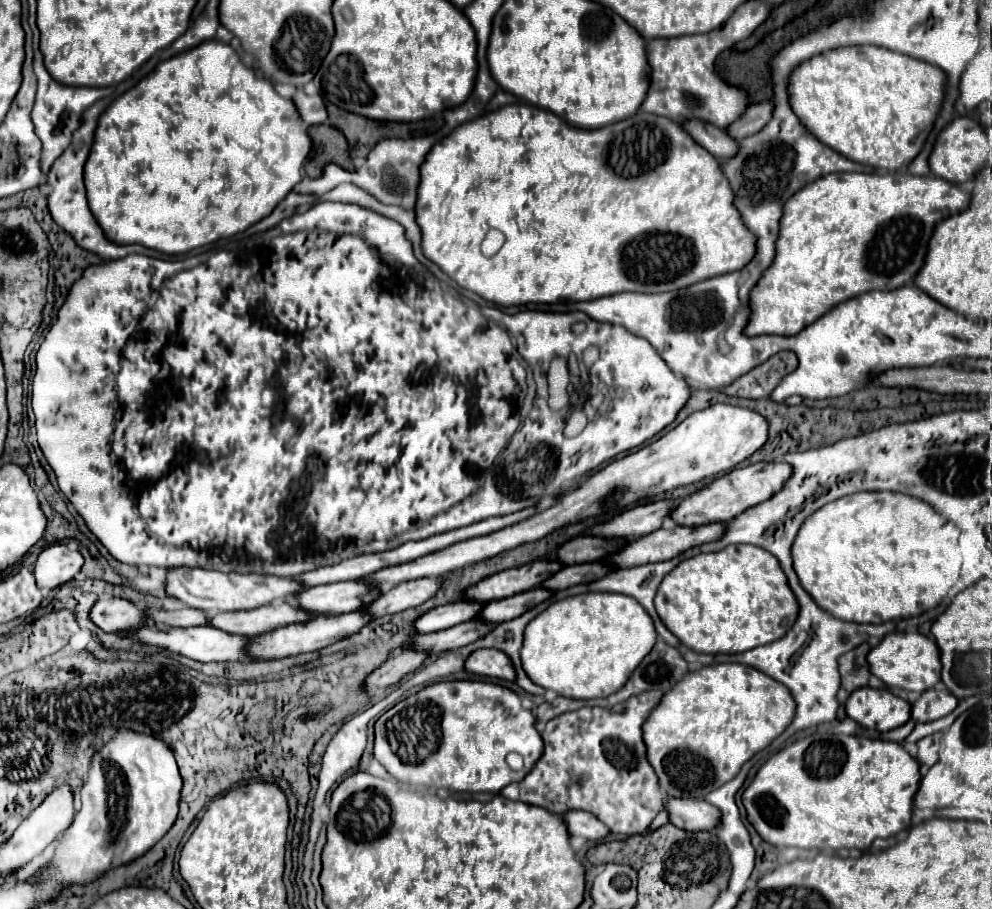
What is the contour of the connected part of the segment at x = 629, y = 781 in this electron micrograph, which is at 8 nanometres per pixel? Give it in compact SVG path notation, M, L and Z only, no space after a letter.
M654 690L646 694L638 694L630 698L630 704L624 704L620 714L612 714L608 708L582 708L574 712L566 712L554 720L550 720L542 732L544 754L534 764L530 774L520 782L520 800L532 806L542 806L554 814L566 814L570 810L586 810L592 812L598 820L602 820L614 834L646 834L656 814L664 808L664 794L658 784L658 776L652 770L646 758L646 746L642 740L642 724L650 716L650 712L658 706L664 692Z

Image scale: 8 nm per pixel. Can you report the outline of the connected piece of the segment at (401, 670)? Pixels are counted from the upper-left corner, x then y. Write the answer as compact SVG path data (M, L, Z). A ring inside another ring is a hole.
M402 650L396 652L394 658L390 658L386 662L386 666L378 668L376 672L370 674L366 686L370 688L388 688L392 684L396 684L398 680L402 680L404 676L408 676L410 672L418 670L426 660L430 658L428 650Z

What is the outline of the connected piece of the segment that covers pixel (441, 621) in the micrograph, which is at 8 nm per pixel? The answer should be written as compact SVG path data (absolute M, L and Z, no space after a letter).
M466 600L438 606L438 608L426 612L422 618L418 618L418 622L414 622L414 628L422 634L446 630L452 626L476 620L484 606L486 606L486 602L466 602Z

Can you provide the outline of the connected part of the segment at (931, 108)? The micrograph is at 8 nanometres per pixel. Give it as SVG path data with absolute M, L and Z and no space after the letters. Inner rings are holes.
M846 46L818 54L790 76L794 112L820 142L854 162L892 172L904 170L920 154L944 96L946 74L938 66L880 46Z

